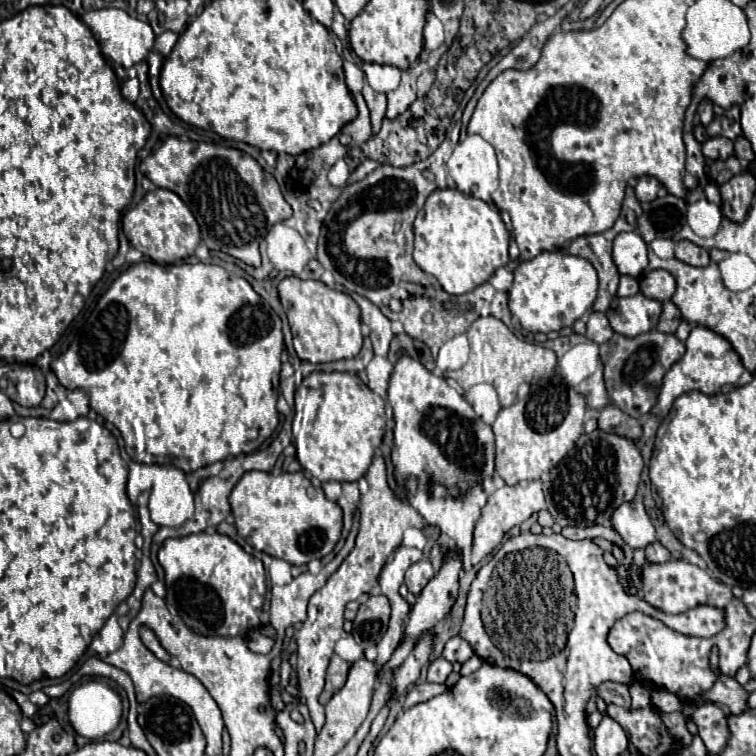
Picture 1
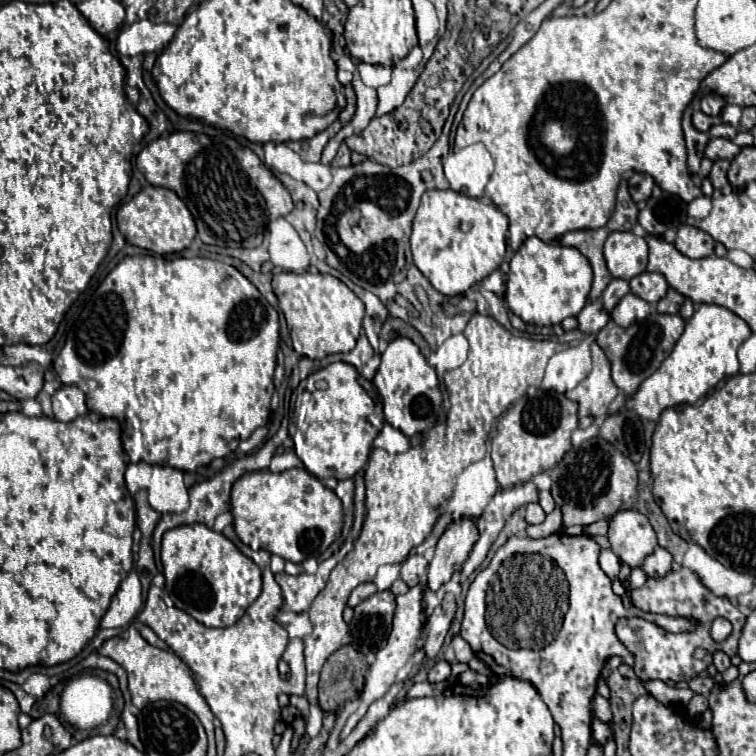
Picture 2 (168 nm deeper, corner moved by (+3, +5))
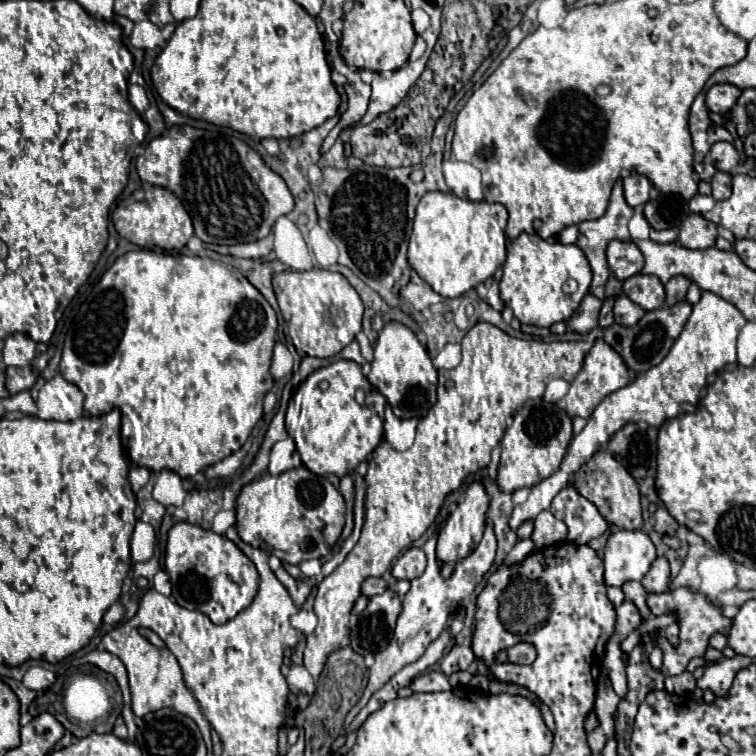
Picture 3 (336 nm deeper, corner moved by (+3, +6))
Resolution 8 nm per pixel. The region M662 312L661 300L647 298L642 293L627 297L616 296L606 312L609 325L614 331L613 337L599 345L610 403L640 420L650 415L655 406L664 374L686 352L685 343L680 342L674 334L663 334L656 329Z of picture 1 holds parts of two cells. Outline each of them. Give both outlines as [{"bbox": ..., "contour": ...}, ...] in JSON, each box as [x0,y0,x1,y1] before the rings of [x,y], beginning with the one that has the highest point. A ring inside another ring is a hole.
[{"bbox":[606,293,662,338],"contour":[[[637,293],[635,296],[613,298],[606,317],[614,333],[636,338],[656,328],[662,312],[661,300],[647,298],[644,294]]]},{"bbox":[599,328,686,420],"contour":[[[656,328],[636,338],[614,333],[608,342],[599,345],[599,349],[610,403],[640,420],[650,415],[655,406],[664,374],[667,374],[686,352],[685,343],[680,342],[674,334],[663,334]]]}]

